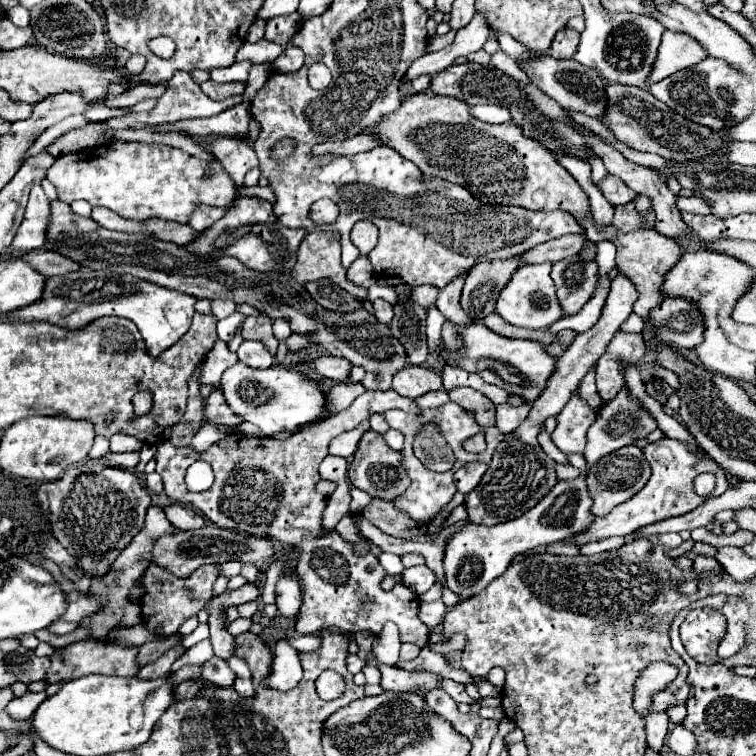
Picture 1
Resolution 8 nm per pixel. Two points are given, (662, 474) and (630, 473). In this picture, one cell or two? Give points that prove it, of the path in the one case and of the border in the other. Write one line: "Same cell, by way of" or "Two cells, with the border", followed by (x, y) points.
Two cells, with the border (594, 518), (606, 517), (615, 507), (631, 500), (631, 497), (634, 497), (645, 487), (647, 481), (651, 478), (652, 471), (643, 451)

